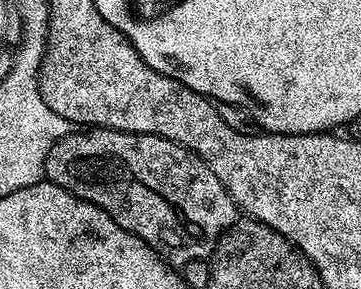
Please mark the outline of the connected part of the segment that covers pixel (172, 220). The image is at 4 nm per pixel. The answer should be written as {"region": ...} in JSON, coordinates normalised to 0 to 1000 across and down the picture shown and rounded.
{"region":[[[269,439],[244,450],[238,460],[244,467],[199,460],[152,491],[147,516],[136,516],[136,543],[125,557],[127,616],[139,630],[155,633],[169,654],[180,654],[191,668],[269,709],[283,730],[302,737],[302,751],[313,751],[313,765],[324,765],[324,779],[335,779],[335,792],[391,820],[391,834],[402,834],[438,882],[452,886],[476,924],[504,931],[524,903],[582,900],[596,875],[596,855],[604,848],[607,827],[657,768],[657,720],[648,696],[634,682],[632,647],[612,640],[612,626],[601,626],[590,585],[579,585],[579,571],[568,571],[568,557],[557,557],[557,543],[546,543],[521,509],[452,481],[443,467],[371,467],[355,453],[307,453],[299,439]]]}

